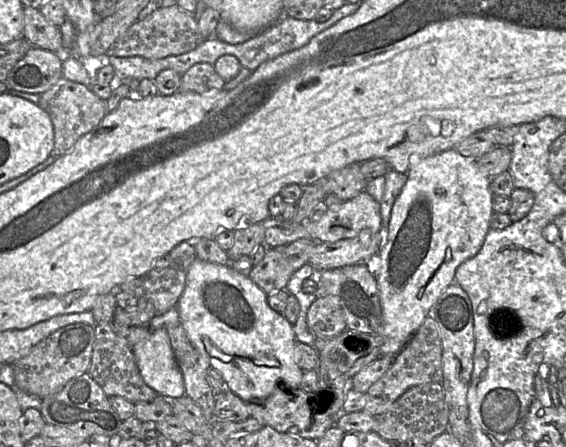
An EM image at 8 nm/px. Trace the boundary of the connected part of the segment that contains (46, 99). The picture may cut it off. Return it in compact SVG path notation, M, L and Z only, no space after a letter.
M64 77L47 91L40 94L38 104L49 115L54 128L53 155L62 156L86 133L93 130L107 114L106 100L98 97L90 86L83 85Z

